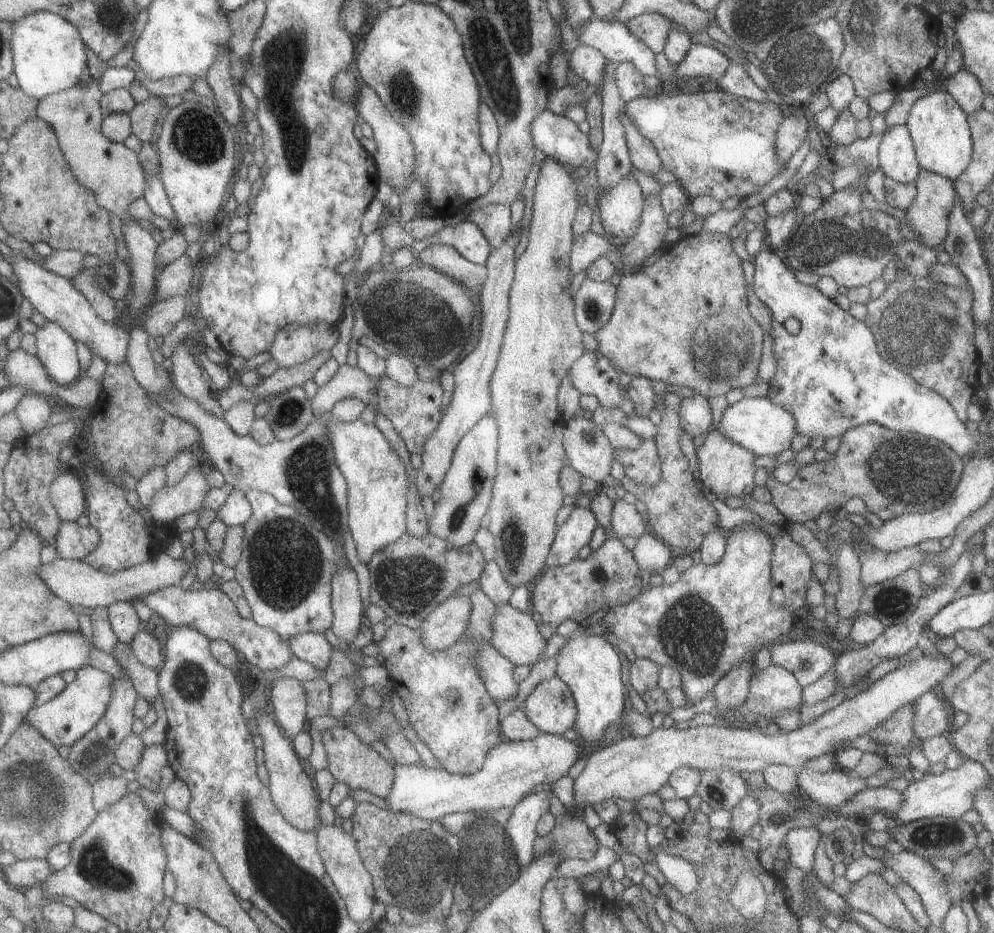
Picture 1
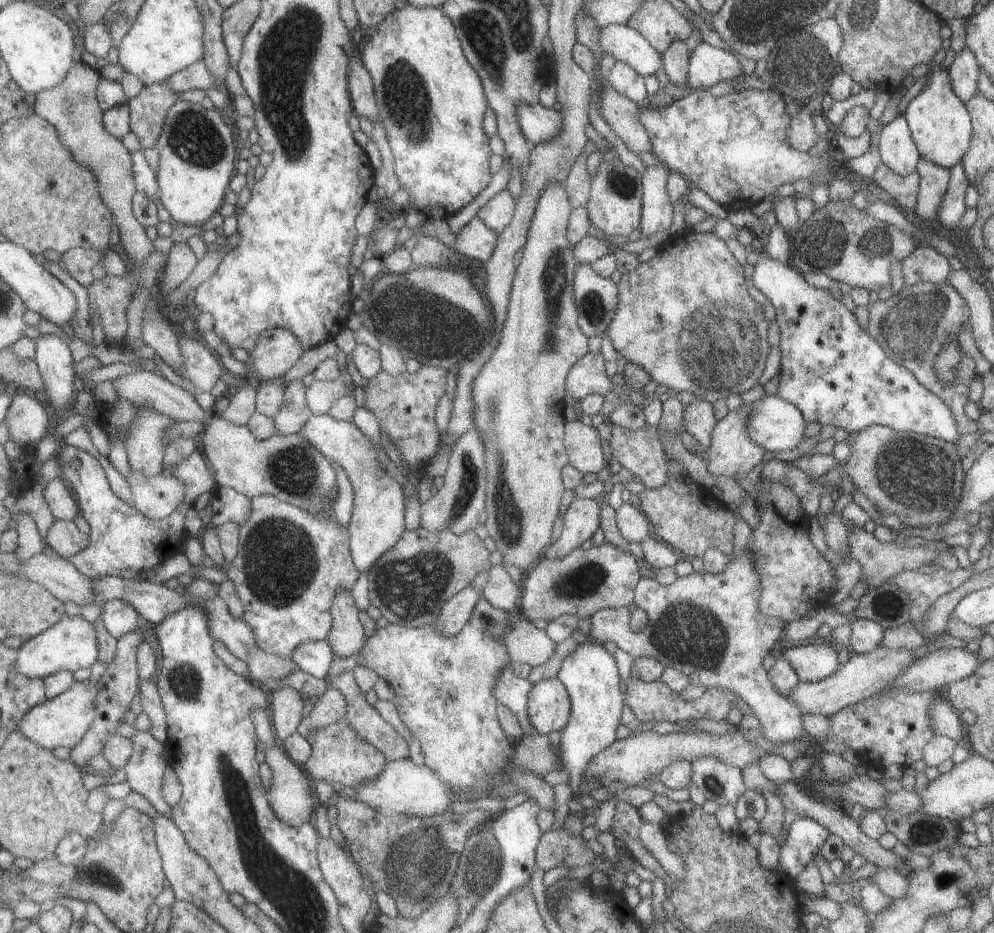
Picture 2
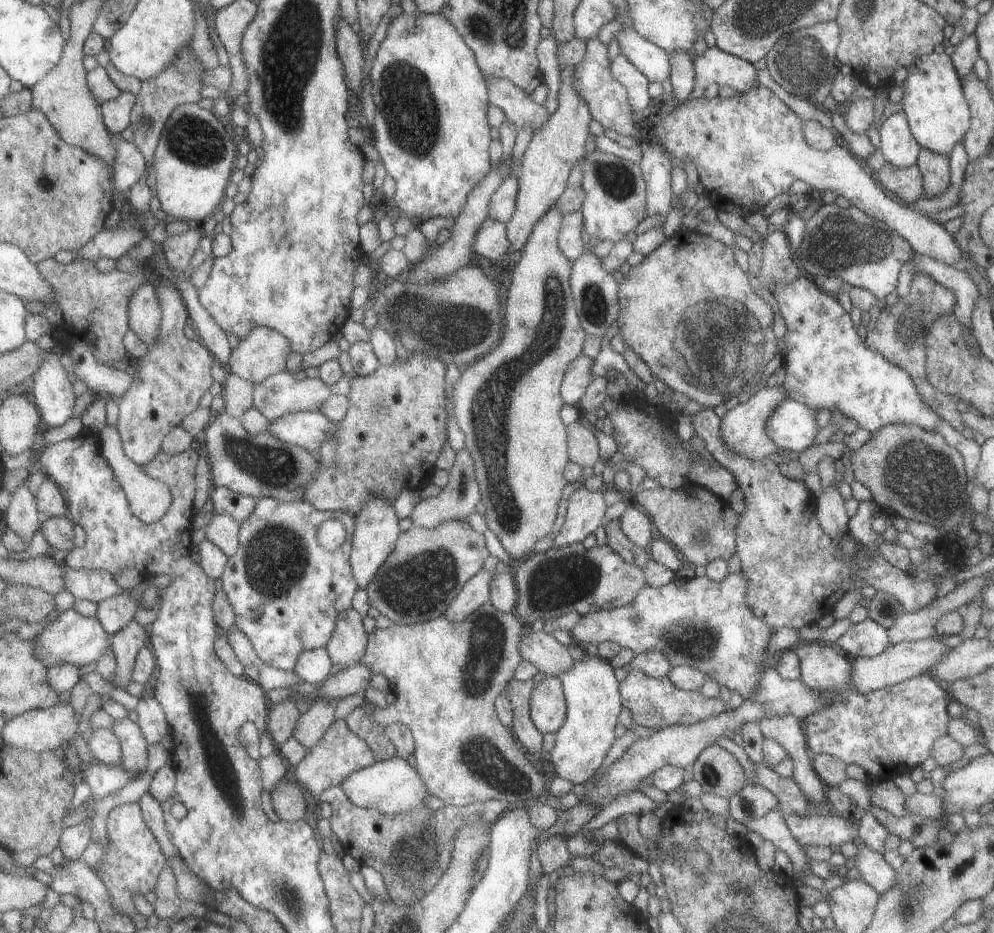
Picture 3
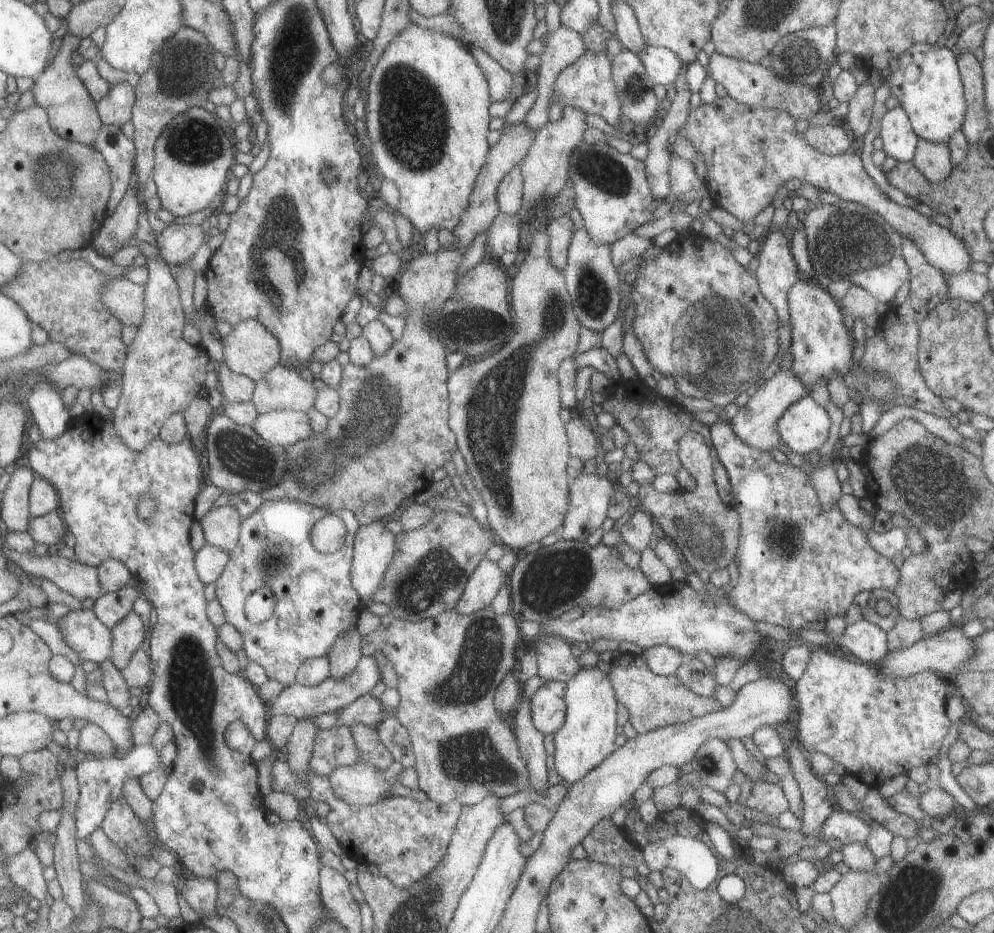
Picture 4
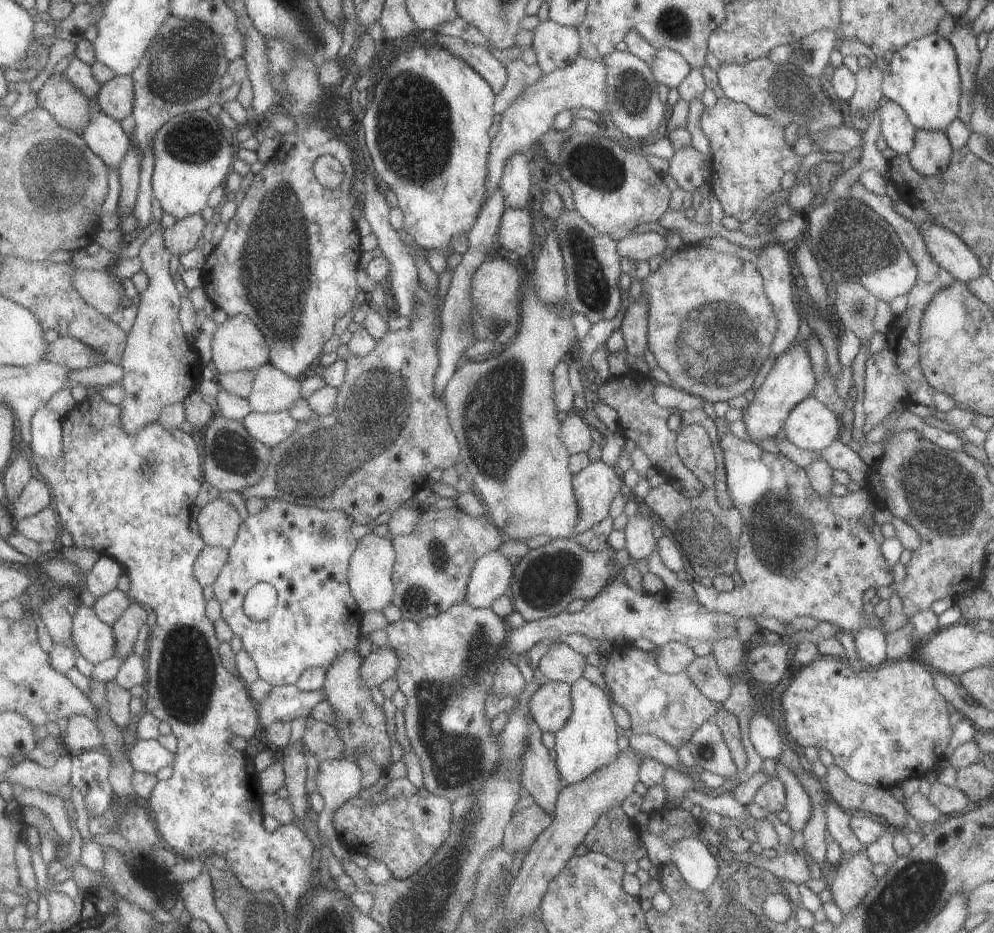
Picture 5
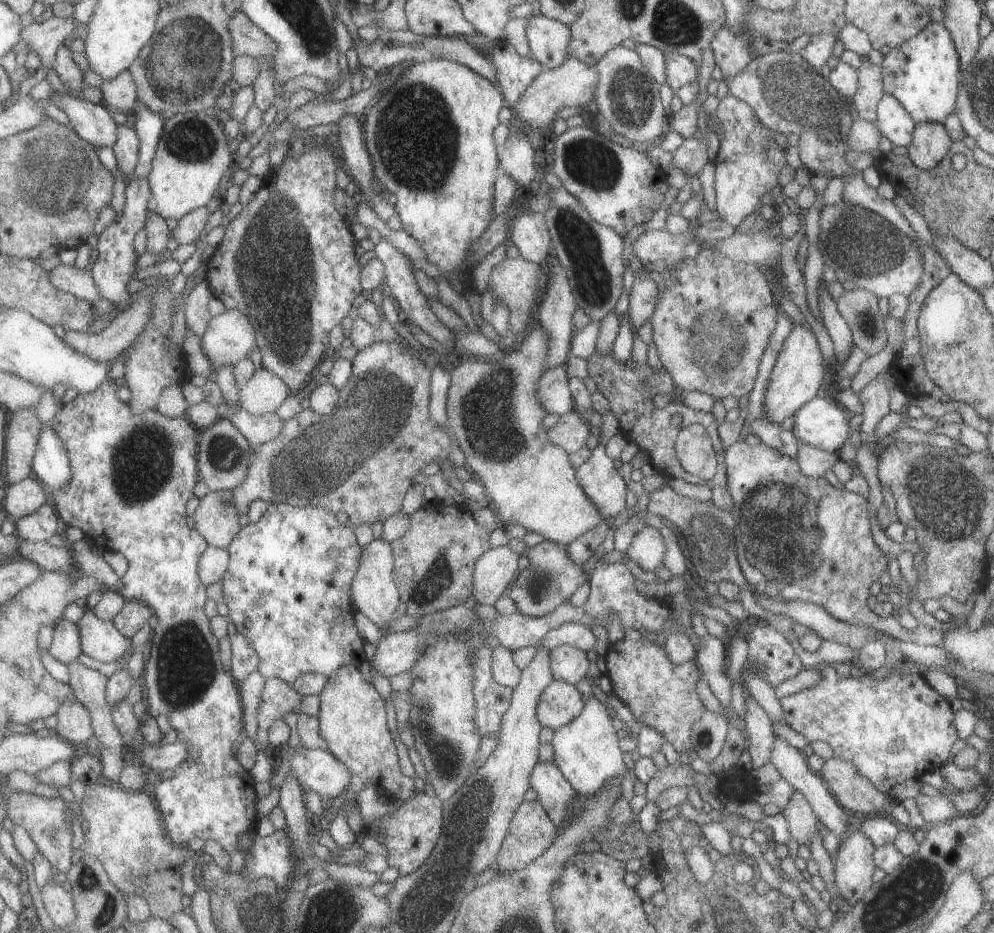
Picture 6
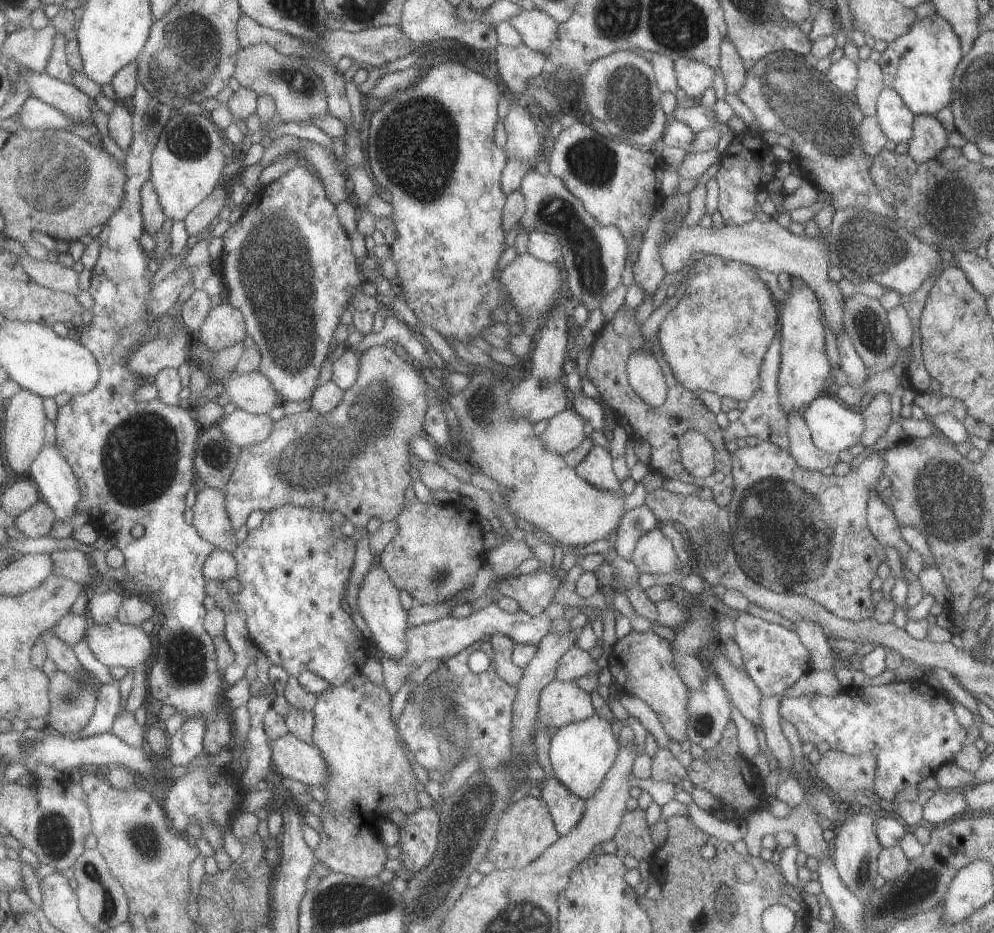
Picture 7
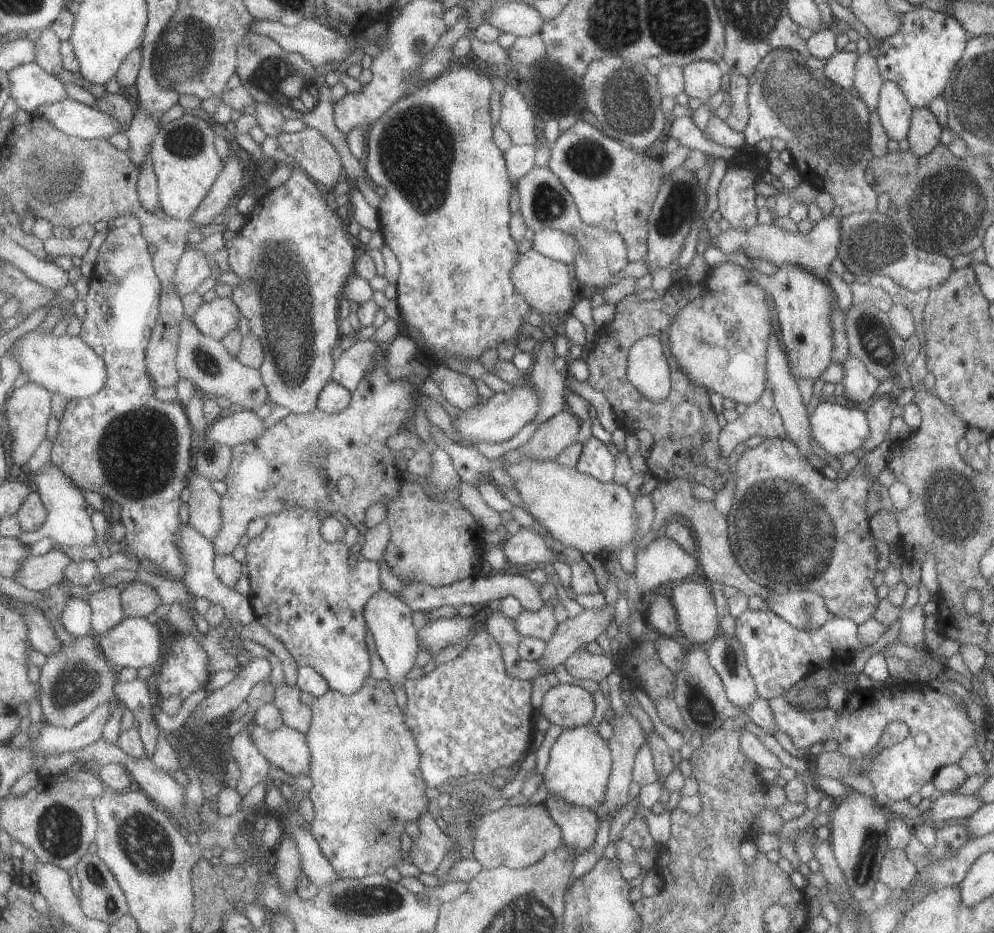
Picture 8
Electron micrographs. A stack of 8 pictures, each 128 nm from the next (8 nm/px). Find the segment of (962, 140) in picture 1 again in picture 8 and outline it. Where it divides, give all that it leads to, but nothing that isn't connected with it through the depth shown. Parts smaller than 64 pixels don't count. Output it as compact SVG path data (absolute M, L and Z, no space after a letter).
M915 6L911 12L901 14L899 28L881 40L876 67L884 81L897 84L912 109L926 107L944 91L968 38L961 25L948 13Z

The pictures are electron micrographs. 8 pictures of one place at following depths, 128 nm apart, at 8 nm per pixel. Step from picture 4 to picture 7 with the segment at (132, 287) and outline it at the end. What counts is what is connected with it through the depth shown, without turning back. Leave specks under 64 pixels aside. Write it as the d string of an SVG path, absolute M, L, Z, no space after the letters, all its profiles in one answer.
M28 254L16 257L35 282L53 289L55 292L65 291L75 296L81 292L79 273L75 272L72 267L66 267L59 262L54 263L34 259Z

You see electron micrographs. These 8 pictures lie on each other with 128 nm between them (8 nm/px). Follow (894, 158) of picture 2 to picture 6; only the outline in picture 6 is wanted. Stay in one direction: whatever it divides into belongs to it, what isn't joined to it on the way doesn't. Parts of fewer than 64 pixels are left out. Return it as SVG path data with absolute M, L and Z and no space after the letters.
M885 94L876 104L876 118L873 123L880 136L885 136L892 146L904 147L910 143L915 126L899 102Z

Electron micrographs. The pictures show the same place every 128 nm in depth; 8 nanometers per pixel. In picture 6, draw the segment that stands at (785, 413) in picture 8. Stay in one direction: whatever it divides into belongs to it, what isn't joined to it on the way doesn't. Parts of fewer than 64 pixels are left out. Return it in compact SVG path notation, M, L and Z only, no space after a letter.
M799 442L794 456L801 474L811 479L823 477L838 459L835 454Z

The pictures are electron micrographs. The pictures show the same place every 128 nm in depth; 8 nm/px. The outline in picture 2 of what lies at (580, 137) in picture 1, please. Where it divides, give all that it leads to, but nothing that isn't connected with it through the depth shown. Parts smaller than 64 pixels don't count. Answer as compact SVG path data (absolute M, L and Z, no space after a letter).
M535 104L516 105L516 120L531 144L545 143L554 138L562 128L559 111Z

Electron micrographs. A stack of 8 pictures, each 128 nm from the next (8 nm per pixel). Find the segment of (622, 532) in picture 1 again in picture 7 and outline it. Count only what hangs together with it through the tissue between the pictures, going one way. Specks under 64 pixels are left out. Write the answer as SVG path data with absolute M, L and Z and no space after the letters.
M659 526L648 530L635 543L629 558L639 573L661 574L670 570L681 570L674 548L663 536Z

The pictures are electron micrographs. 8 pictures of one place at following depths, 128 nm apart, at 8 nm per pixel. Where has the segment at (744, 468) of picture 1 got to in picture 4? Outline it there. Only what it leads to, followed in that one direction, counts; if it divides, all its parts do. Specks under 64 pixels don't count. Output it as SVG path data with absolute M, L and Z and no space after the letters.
M777 370L769 380L763 380L755 393L748 397L747 402L739 407L735 415L728 421L737 440L757 450L771 453L781 448L780 438L776 431L776 422L782 412L796 400L807 394L806 388L799 379L788 370Z

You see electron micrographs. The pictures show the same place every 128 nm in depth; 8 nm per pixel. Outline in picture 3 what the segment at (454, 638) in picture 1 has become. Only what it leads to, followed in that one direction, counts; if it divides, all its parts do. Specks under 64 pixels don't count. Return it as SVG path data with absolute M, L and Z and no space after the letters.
M481 570L455 597L445 612L445 618L454 623L463 622L471 616L484 602L488 601L489 585L492 572Z

